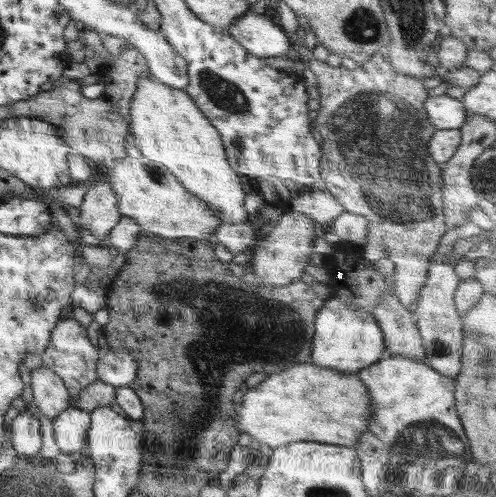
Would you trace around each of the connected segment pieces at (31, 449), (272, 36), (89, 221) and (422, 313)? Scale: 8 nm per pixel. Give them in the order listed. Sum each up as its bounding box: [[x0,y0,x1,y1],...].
[[5,409,42,455],[226,12,292,59],[79,180,122,241],[410,263,463,381]]

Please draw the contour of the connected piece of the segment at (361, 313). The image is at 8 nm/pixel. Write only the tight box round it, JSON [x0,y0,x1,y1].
[310,297,386,373]

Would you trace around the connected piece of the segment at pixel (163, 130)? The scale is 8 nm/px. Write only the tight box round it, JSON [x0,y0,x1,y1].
[129,77,248,224]

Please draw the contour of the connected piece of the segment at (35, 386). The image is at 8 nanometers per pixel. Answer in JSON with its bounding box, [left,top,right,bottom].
[31,367,71,420]

